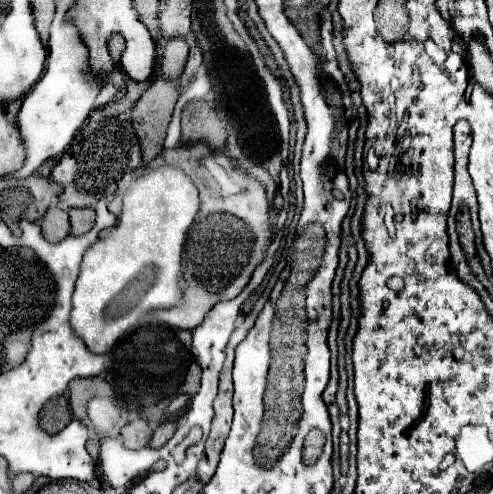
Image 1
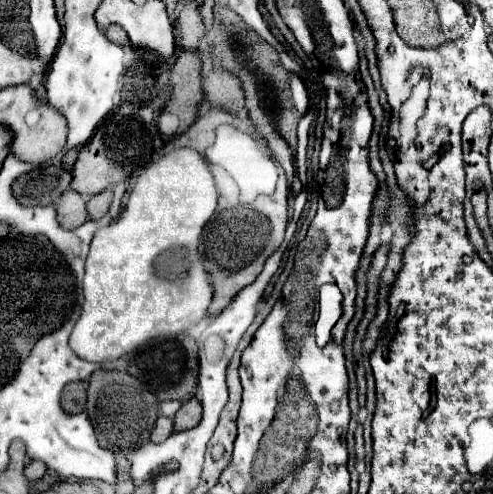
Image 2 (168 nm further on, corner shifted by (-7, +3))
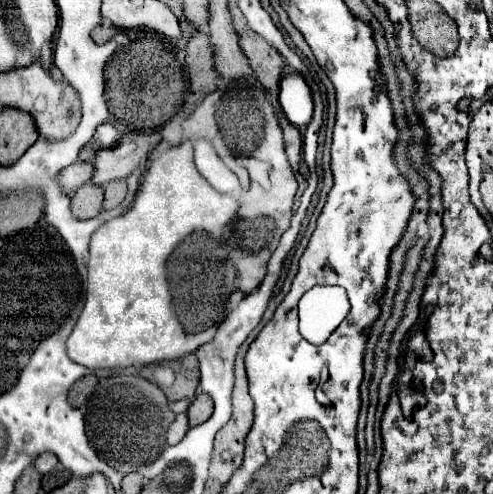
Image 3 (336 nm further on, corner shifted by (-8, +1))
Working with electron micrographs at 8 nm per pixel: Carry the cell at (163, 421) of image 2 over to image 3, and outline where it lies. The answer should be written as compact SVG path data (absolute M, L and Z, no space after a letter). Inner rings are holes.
M181 413L181 415L177 415L177 419L173 421L173 425L169 427L169 431L167 431L167 441L169 441L169 445L175 445L175 443L179 443L183 437L185 437L185 433L189 431L189 423L187 423L189 419L187 419L187 413Z

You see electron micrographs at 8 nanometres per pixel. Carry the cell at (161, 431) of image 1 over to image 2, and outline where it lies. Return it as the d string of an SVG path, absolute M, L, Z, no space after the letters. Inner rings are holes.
M190 399L178 409L178 413L174 417L174 431L192 429L192 427L198 425L200 419L202 419L202 407L196 399Z

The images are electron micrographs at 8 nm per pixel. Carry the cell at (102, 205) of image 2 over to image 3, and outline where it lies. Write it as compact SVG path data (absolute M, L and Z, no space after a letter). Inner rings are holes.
M113 181L105 187L105 201L103 201L103 209L113 209L117 207L127 193L127 183L125 181Z

